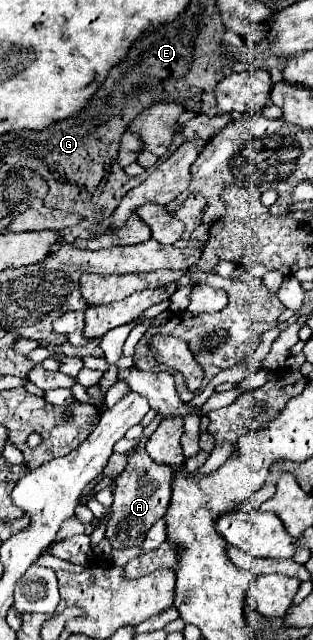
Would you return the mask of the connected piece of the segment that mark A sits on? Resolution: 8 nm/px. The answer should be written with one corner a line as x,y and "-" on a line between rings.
147,439
139,441
139,445
129,455
129,463
125,471
115,479
117,487
113,491
113,507
111,507
109,527
105,533
105,537
111,541
115,549
139,547
145,541
147,531
165,515
169,507
173,471
169,466
153,463
145,451
145,443

